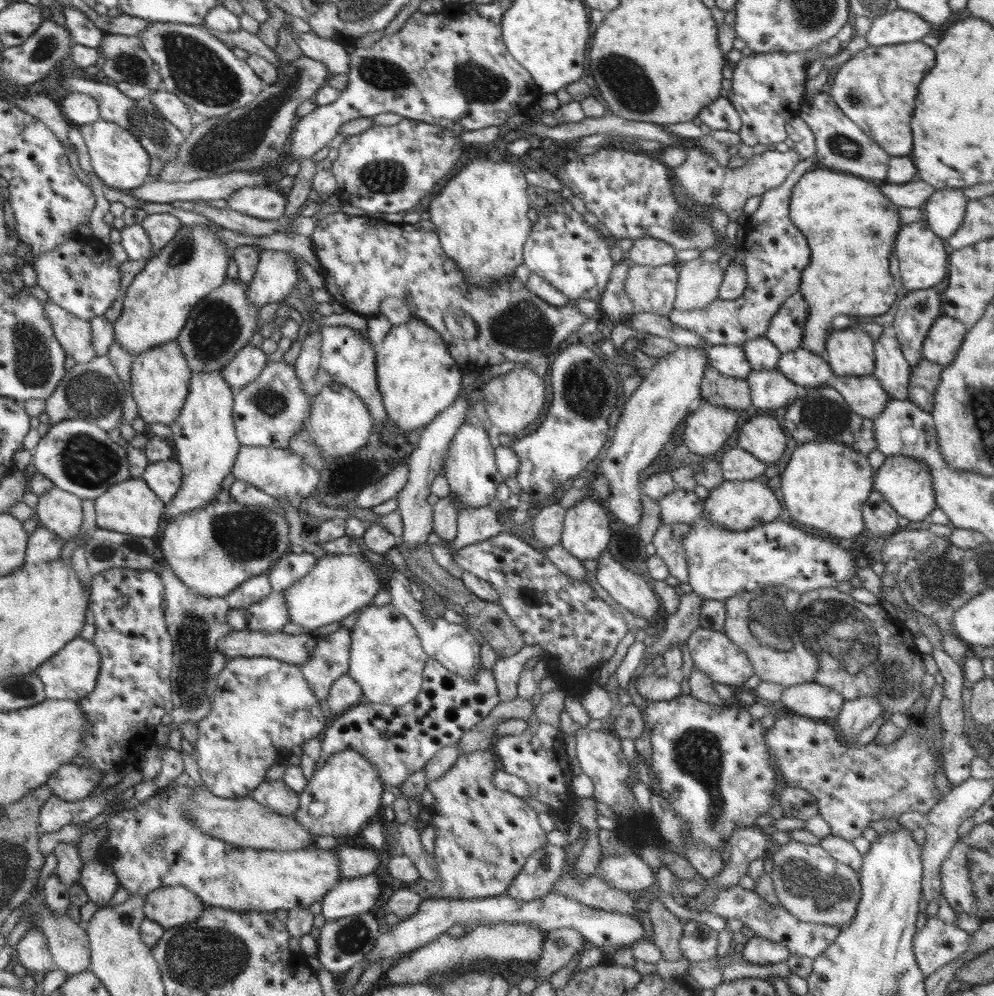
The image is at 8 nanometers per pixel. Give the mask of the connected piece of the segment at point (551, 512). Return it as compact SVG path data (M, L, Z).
M559 504L542 507L531 519L534 536L547 547L560 544L566 514L567 510Z

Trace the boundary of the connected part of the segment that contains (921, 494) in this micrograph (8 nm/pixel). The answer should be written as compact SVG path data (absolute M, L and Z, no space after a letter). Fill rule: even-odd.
M901 455L886 457L886 461L873 478L873 490L882 494L886 502L901 517L912 522L922 522L929 519L929 515L937 508L934 490L932 485L932 475L928 469L928 464L920 459L912 459Z

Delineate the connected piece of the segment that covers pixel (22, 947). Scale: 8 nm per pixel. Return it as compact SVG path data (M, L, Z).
M30 928L18 945L14 957L17 960L19 970L24 974L32 974L41 977L48 971L57 969L53 957L50 955L48 942L40 929Z

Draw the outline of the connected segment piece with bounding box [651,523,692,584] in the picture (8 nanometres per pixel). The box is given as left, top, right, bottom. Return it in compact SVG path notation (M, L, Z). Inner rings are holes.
M687 523L661 525L653 541L658 555L668 567L669 574L681 583L688 583L688 565L684 554L683 540L692 530Z

